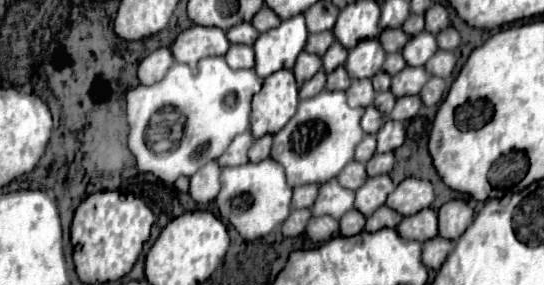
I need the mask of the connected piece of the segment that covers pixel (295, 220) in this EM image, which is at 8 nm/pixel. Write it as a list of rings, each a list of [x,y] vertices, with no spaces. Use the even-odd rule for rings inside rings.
[[[309,208],[291,210],[291,216],[281,224],[283,236],[299,236],[305,230],[309,218],[311,218],[311,210]]]

